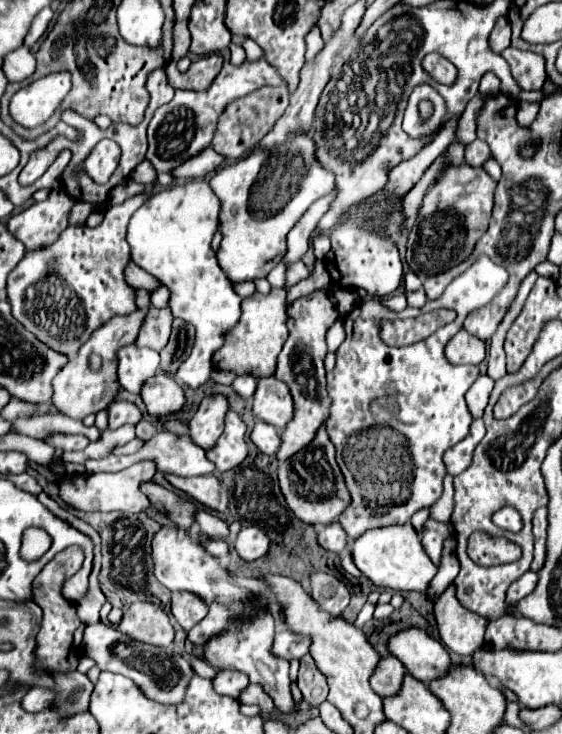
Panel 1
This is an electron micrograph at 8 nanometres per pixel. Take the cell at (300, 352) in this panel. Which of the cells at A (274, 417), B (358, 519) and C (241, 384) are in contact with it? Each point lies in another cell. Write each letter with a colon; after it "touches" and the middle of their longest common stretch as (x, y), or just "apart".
A: touches (291, 398)
B: touches (329, 396)
C: apart

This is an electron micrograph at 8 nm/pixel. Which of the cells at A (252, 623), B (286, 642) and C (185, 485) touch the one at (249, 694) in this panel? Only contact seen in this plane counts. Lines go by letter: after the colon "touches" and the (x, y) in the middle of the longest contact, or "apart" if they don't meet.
A: touches (265, 692)
B: apart
C: apart

